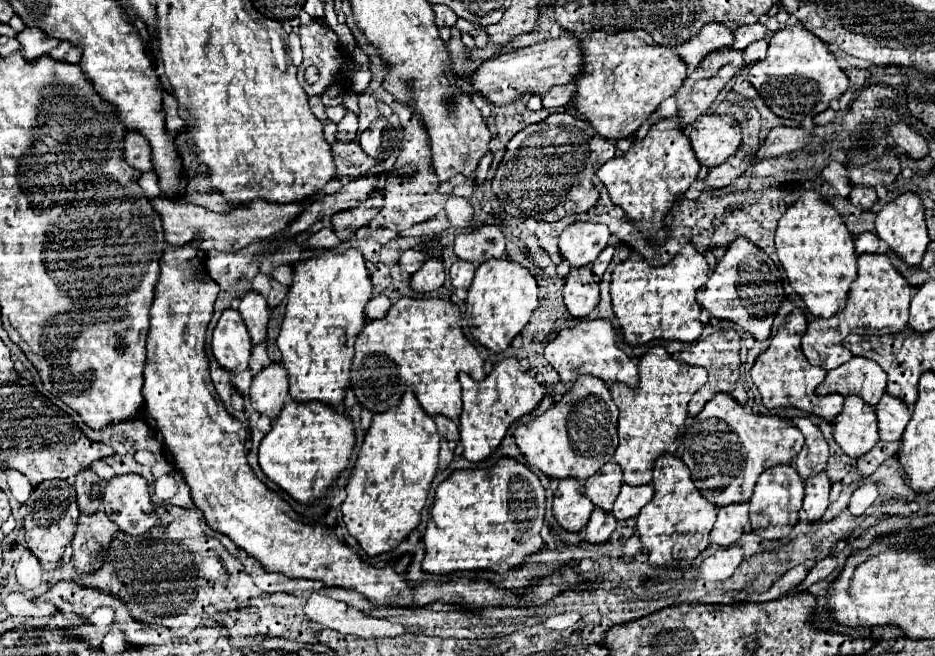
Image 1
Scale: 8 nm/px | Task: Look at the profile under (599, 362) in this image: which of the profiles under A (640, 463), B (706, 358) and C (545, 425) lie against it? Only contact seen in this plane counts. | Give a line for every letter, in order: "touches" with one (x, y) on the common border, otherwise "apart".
A: touches (625, 383)
B: apart
C: touches (592, 375)

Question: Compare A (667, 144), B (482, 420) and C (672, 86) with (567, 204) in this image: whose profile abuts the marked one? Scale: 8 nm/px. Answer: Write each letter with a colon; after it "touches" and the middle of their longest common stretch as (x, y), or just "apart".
A: touches (607, 161)
B: apart
C: touches (598, 132)

